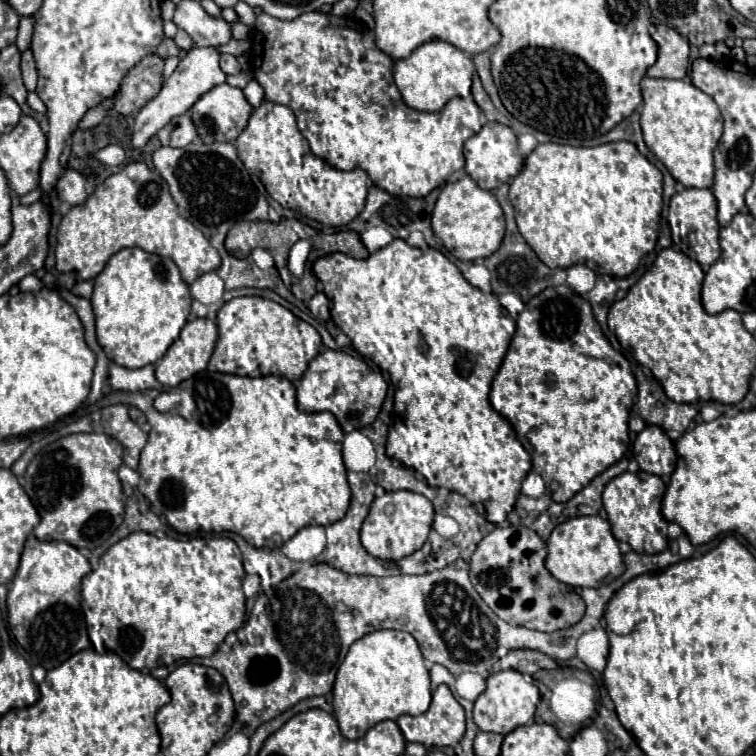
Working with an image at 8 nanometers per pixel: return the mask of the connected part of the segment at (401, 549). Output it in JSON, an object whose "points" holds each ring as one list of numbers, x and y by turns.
{"points":[[389,491,371,503,369,515,361,527,361,543,369,555,381,561,397,563,399,559,419,551,425,545,433,517,433,503,427,497,411,491]]}

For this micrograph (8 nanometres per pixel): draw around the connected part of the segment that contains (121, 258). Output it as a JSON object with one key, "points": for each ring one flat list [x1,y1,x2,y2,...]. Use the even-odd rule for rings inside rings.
{"points":[[139,247,121,249,109,259,105,269,93,279,93,285,95,289,91,295,91,305,95,313,97,343,103,347,105,355,121,367,139,369,139,367,159,361,169,349,169,345,179,337,183,325,187,323,193,299,189,293,189,285,181,279,179,269,171,259,163,259]]}

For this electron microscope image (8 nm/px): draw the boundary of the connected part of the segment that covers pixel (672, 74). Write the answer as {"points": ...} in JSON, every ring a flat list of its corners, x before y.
{"points":[[655,25,651,35,659,45,659,57,653,67,649,67,649,77,685,79,689,67,689,42,673,27]]}

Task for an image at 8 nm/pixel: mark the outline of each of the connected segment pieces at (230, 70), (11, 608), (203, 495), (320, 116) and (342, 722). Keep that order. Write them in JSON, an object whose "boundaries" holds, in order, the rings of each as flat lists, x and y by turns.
{"boundaries":[[[221,55,221,71,225,75,237,75,241,73,241,67,233,55]],[[33,535,27,537,21,565,15,579,9,583,7,617,9,629,19,645,31,655,35,665,41,665,47,671,91,645,81,611,81,579,89,571,89,559,73,545,65,541,45,543]],[[203,371,193,379,193,385,189,383,187,387,191,387,191,395,197,403,199,409,199,421,187,421,179,415,173,413,159,413,153,407,153,399,155,395,159,395,159,391,137,391,137,393,127,393,127,391,107,391,103,393,103,397,99,401,95,401,93,405,85,405,81,409,77,409,73,413,73,421,77,421,79,417,93,413,101,407,107,407,111,403,123,403,123,405,137,405,149,425,149,439,147,445,141,451,141,461,139,461,139,475,141,481,137,485,137,489,145,495,145,499,151,503,151,509,159,515,165,515,169,525,173,529,177,529,179,533,197,533,197,531,231,531,241,535,249,545,253,547,281,547,285,541,289,541,299,529,307,527,307,525,329,525,339,521,341,517,345,517,345,511,349,507,349,499,351,499,351,489,347,483,347,469,343,465,341,459,341,443,343,443,343,429,337,425,337,419,333,417,333,413,303,413,297,409,297,401,295,401,295,387,291,385,291,381,287,381,285,377,275,377,275,375,265,375,265,377,239,377,239,375,225,375,225,373,209,373]],[[311,11,311,13,303,13,299,15,297,19,293,21,281,21,281,19,275,19,267,13,261,13,255,21,255,27,253,27,253,33,251,33,251,61,253,61,253,77,255,81,263,87,265,91,265,99,271,101,271,103,279,103,279,105,287,105,293,109,295,117,297,117,297,127,301,131,301,135,309,141,309,147,311,151,321,157,323,161,327,161,331,167,335,169,341,169,341,171,351,171,351,169,363,169,371,181,379,187,379,189,385,189,387,193,395,195,395,197,427,197,433,189,441,187,447,183,449,175,455,173,457,169,463,169,465,167,465,157,463,157,463,143,481,131,481,111,477,107,475,101,471,99,461,99,461,97,455,97,447,103,447,107,439,113,423,113,423,111,417,111,417,109,411,109,403,97,399,95,399,89,393,81,393,65,395,61,385,55,381,49,377,49,375,45,375,33,363,25,361,21,357,19,347,19,347,17,337,17,337,15,325,15,321,11]],[[373,631,349,647,333,689,333,715,343,737,359,739,379,721,397,719,401,715,421,715,429,703,429,671,417,641,407,631]]]}

